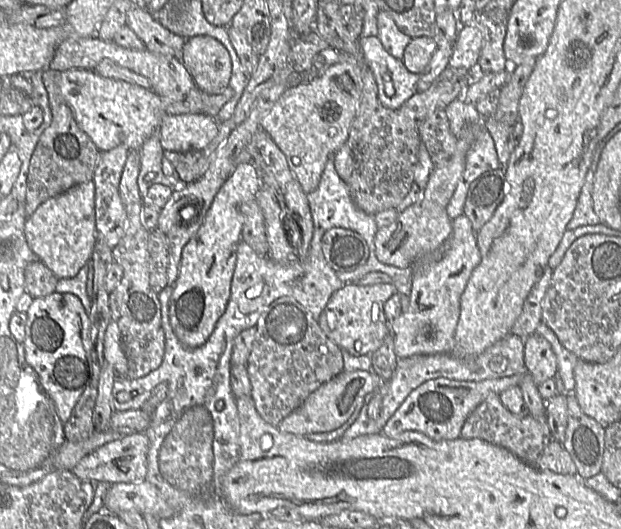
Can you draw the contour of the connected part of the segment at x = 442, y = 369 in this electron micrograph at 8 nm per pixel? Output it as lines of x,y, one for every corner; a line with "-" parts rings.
509,333
504,338
485,349
481,354
474,357
460,358
456,357
454,354
445,353
436,355
413,355
398,359
395,372
392,378
387,381
387,394
383,397
381,409
377,417
371,418
368,415
369,408
366,412
367,406
365,406
358,416
358,421
347,428
341,439
350,440
364,434
380,433
384,425
400,407
406,397
414,389
429,380
448,378
457,381
479,382
525,373
523,346
523,339

